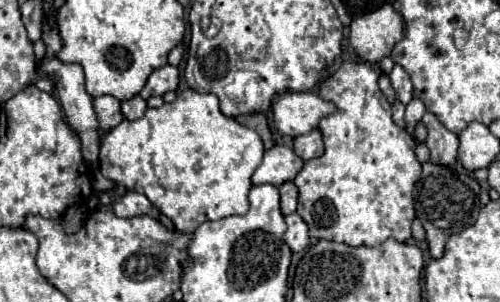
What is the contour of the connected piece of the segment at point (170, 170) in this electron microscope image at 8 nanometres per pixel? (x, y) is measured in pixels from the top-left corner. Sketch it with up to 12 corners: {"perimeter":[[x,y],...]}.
{"perimeter":[[185,89],[101,137],[111,205],[245,215],[263,141]]}

